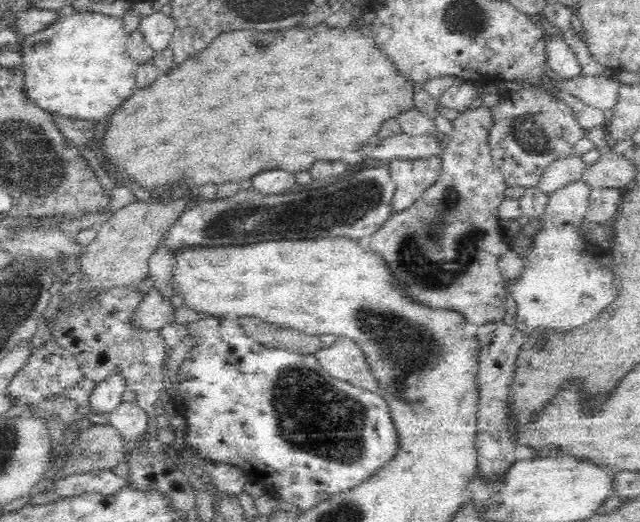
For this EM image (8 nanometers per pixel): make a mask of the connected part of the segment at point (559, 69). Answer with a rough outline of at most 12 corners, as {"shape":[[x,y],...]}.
{"shape":[[550,34],[547,63],[561,79],[576,79],[583,67],[562,34]]}

